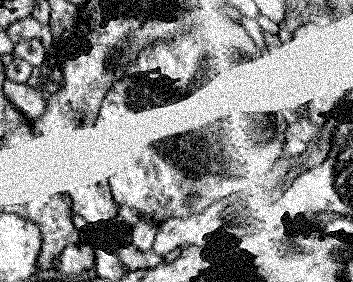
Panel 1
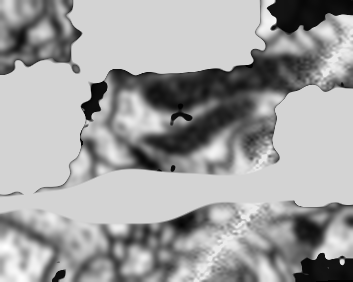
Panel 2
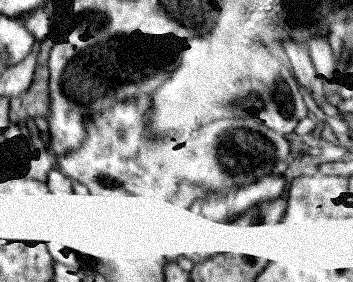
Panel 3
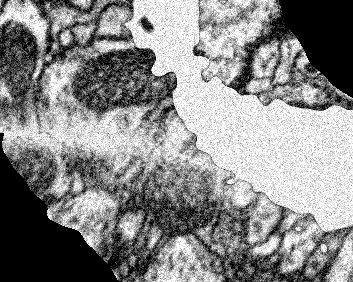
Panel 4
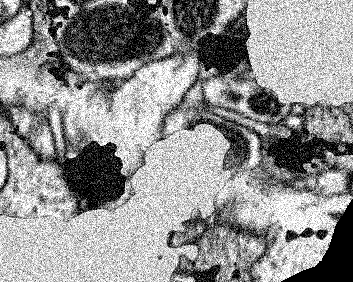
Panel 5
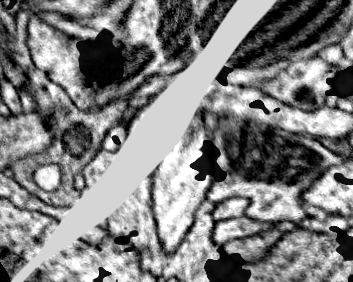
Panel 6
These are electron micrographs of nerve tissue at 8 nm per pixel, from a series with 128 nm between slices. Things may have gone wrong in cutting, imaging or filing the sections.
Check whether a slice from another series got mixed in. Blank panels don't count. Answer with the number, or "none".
4

